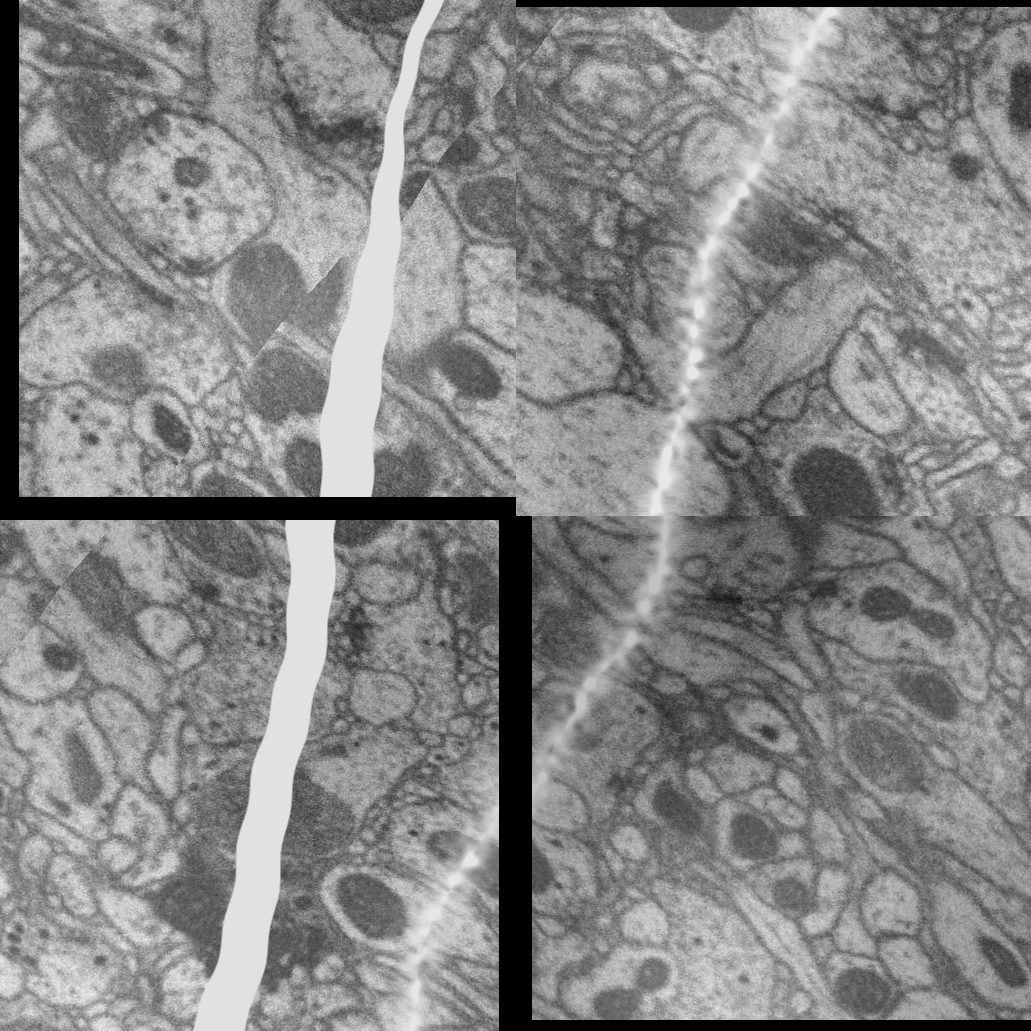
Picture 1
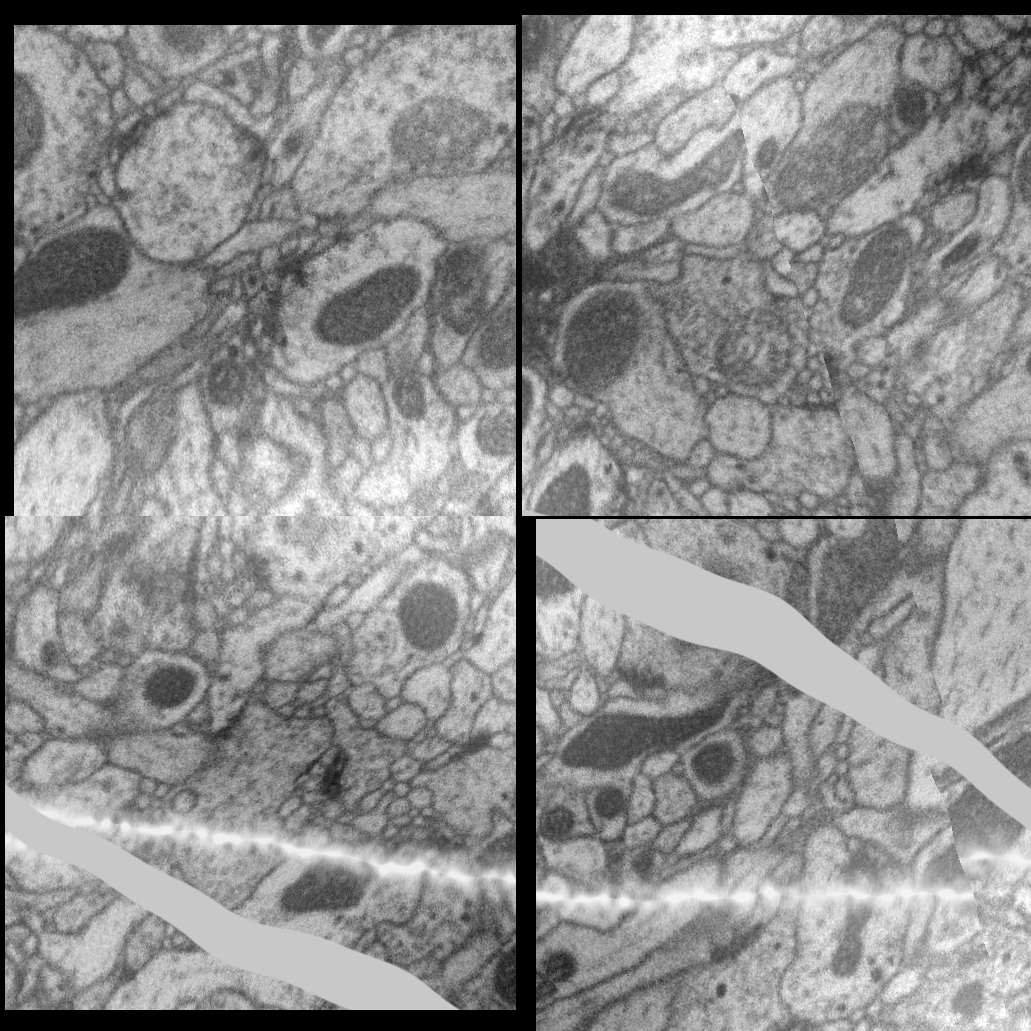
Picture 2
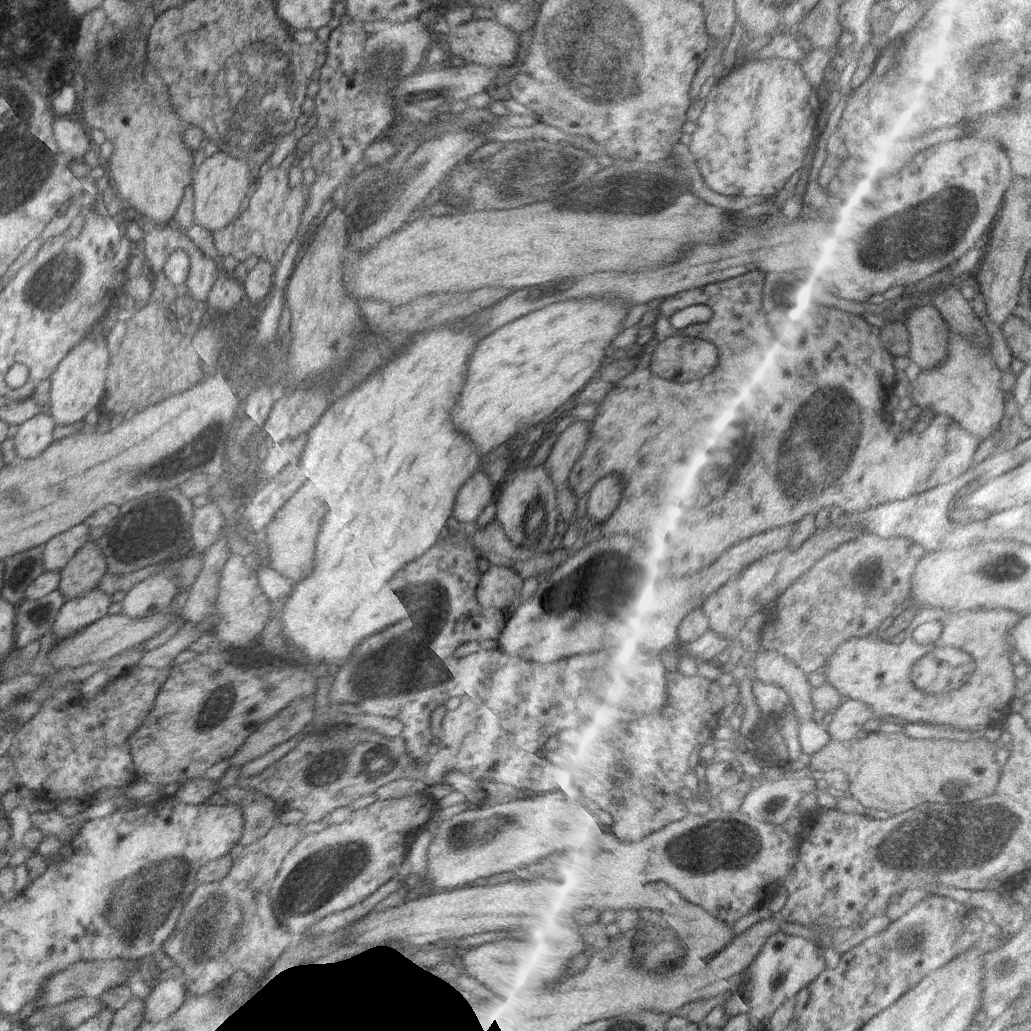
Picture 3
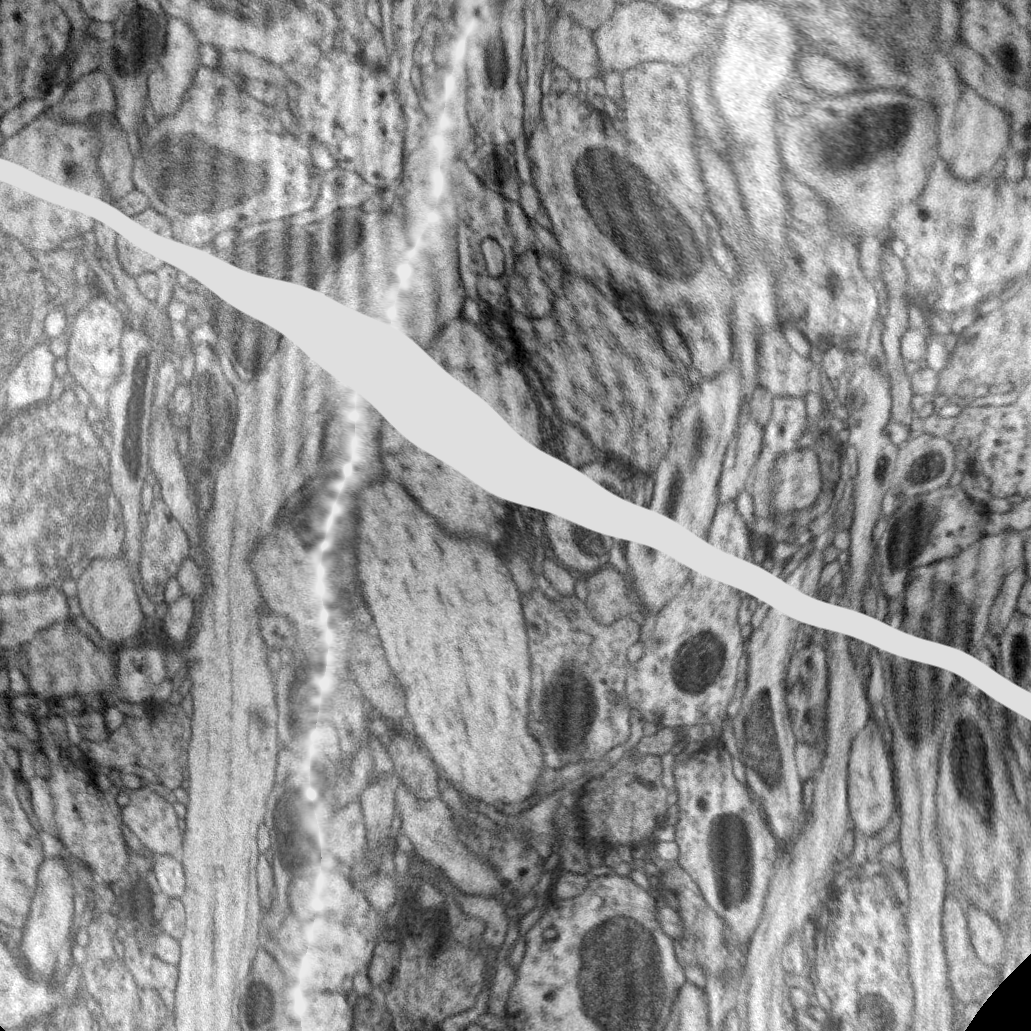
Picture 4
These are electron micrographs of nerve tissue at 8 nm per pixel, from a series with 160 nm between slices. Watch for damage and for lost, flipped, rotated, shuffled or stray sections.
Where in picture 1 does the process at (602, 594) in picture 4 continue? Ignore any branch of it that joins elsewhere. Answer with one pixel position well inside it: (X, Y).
(786, 403)

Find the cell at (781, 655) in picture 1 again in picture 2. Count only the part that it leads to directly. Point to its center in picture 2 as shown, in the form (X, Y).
(823, 732)

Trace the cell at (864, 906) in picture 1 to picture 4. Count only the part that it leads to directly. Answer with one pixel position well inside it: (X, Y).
(324, 1022)

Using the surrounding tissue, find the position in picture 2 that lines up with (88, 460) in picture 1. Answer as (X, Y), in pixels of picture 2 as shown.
(967, 135)

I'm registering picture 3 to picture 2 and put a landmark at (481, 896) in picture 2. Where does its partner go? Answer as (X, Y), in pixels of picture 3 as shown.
(874, 873)

